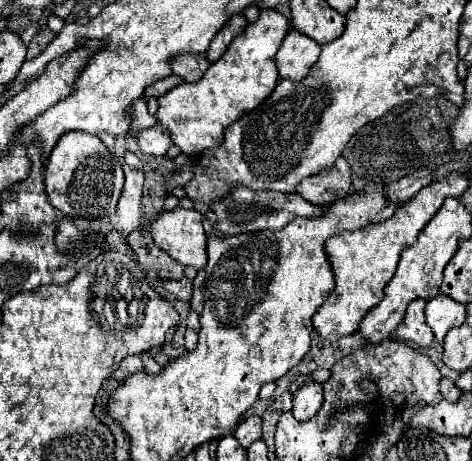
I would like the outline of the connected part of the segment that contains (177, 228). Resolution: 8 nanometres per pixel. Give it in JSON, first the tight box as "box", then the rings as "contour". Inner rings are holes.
{"box":[150,207,208,269],"contour":[[[176,207],[174,211],[160,213],[152,223],[150,231],[154,243],[164,249],[172,259],[182,265],[204,269],[208,263],[206,255],[206,231],[202,227],[202,213],[196,209]]]}

